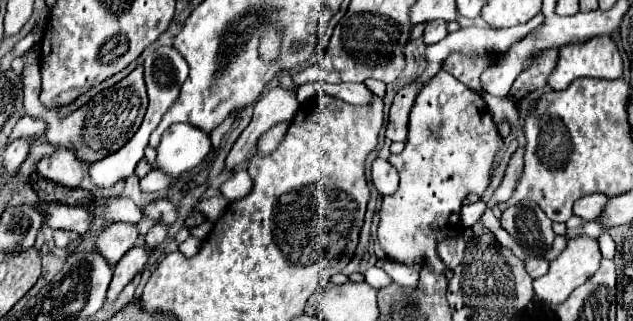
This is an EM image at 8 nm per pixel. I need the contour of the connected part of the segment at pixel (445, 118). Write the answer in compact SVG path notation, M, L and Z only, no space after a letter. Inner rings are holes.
M439 71L435 77L431 77L429 83L421 87L413 103L405 149L397 155L389 155L389 163L399 173L399 189L393 195L383 197L381 209L379 209L377 233L379 233L379 243L387 253L387 257L397 259L401 263L413 263L413 265L423 265L425 261L435 273L441 273L443 263L437 259L437 243L439 239L451 237L457 231L461 231L461 217L459 217L461 203L469 193L477 193L479 197L483 197L491 181L493 157L501 145L503 145L503 139L481 95L477 95L473 89L457 81L447 71ZM433 123L439 123L439 137L433 137L429 129Z

